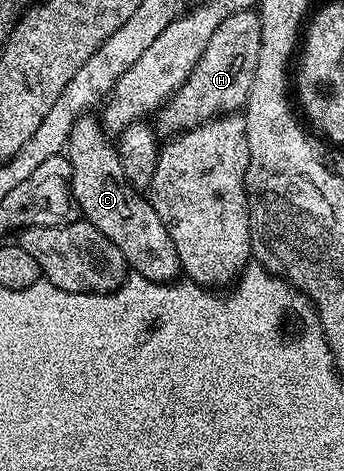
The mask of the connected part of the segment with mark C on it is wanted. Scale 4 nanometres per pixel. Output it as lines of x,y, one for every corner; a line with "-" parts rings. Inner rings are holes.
82,114
75,126
71,126
67,155
73,171
76,207
95,230
119,246
123,258
136,275
160,284
176,281
182,270
179,254
175,254
175,242
171,242
171,234
167,234
167,226
163,226
163,218
159,218
152,203
127,182
116,147
105,139
107,133
102,121
98,117
96,120
93,114

